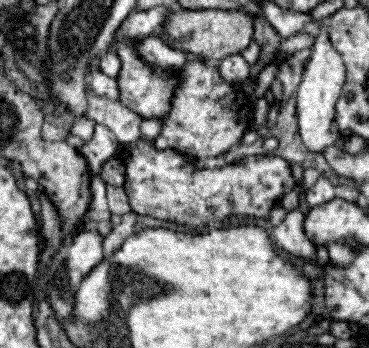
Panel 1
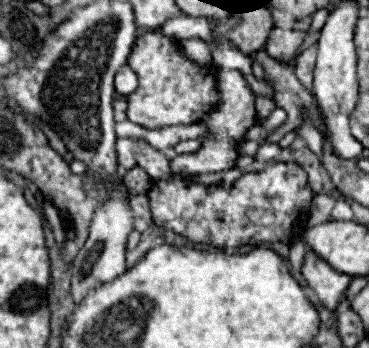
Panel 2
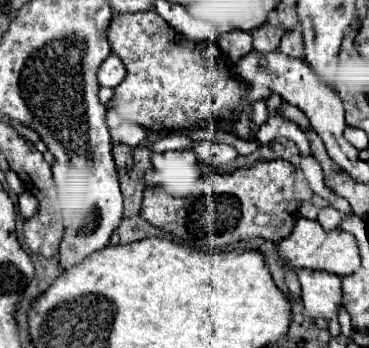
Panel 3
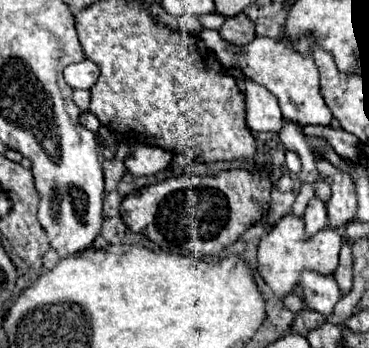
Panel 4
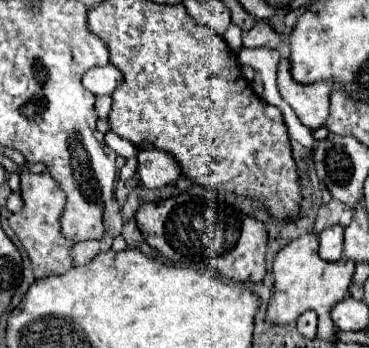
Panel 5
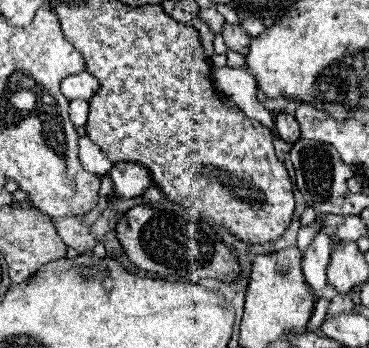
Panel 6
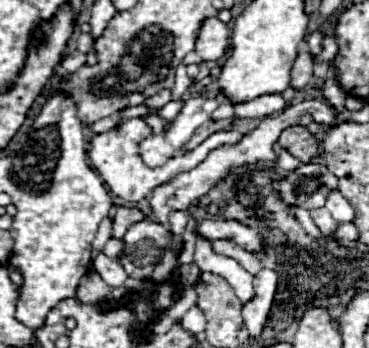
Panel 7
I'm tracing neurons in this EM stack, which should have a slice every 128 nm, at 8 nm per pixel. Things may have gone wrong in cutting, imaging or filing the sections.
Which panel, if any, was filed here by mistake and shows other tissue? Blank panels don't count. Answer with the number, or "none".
7

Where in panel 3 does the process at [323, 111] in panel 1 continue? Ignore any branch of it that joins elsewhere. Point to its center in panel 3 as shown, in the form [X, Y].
[326, 3]

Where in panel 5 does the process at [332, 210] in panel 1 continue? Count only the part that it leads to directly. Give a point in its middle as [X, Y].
[302, 281]

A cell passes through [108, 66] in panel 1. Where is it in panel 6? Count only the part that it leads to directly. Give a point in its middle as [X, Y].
[75, 87]

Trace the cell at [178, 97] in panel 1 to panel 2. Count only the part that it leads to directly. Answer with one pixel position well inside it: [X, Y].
[227, 126]

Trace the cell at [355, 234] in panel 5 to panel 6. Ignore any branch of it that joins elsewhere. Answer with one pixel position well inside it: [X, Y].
[348, 268]

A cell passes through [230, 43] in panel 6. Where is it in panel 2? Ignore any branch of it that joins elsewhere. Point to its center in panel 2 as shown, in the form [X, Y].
[281, 45]

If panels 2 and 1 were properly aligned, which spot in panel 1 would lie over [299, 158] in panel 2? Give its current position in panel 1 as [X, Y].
[283, 148]

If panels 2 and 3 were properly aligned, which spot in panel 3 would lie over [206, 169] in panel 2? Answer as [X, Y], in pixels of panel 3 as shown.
[190, 157]

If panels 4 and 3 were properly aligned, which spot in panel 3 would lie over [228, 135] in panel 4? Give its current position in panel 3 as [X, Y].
[249, 143]

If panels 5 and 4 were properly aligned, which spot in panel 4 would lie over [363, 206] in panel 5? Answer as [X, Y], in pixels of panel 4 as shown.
[344, 192]

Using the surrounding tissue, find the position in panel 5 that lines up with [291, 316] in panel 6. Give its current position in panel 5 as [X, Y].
[309, 314]

